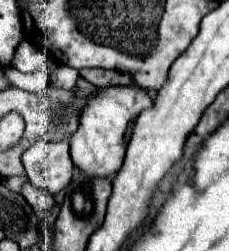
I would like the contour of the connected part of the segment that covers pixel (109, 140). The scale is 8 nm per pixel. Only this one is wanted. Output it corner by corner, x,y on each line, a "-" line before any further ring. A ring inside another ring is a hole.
113,86
105,88
101,94
89,100
85,114
81,114
81,126
71,138
71,160
73,164
91,178
111,178
121,168
125,158
125,132
129,124
147,108
153,106
153,100
139,86

